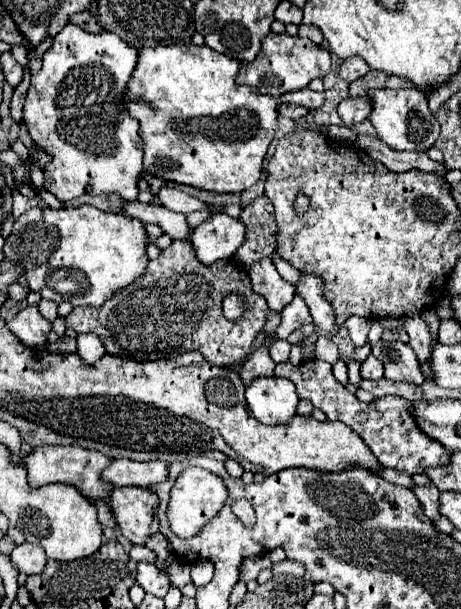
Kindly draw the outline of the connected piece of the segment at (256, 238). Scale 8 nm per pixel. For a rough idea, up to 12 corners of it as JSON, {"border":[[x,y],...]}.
{"border":[[258,196],[242,210],[246,242],[234,258],[248,268],[276,248],[274,206]]}

